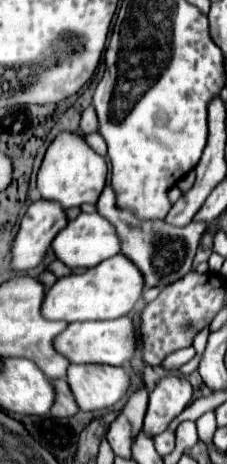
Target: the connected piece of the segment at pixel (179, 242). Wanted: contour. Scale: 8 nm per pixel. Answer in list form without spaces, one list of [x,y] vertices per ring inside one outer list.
[[[112,185],[104,187],[96,209],[102,217],[112,221],[112,225],[116,225],[116,231],[124,241],[122,253],[128,255],[128,259],[132,259],[132,263],[144,273],[146,287],[166,287],[170,281],[178,281],[192,271],[192,259],[198,251],[200,233],[204,233],[208,225],[196,225],[196,221],[192,221],[186,227],[176,227],[162,219],[140,219],[130,209],[120,209],[116,205],[116,191]]]

